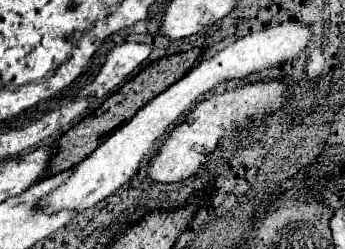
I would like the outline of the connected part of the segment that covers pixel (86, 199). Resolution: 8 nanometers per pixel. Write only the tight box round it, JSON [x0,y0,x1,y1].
[40,21,314,213]

